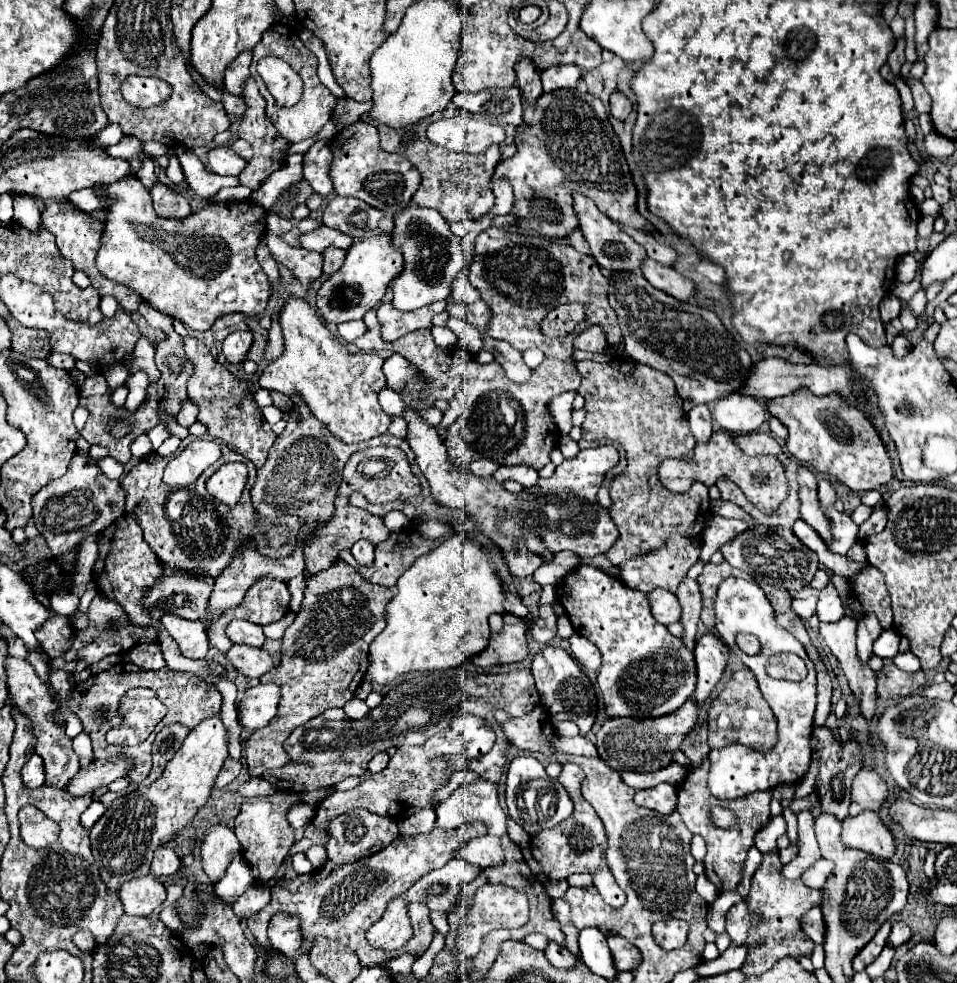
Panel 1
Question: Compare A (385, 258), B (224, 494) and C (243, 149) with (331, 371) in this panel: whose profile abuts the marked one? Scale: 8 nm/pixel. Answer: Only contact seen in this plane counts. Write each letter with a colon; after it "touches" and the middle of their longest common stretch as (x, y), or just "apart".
A: touches (320, 317)
B: apart
C: apart

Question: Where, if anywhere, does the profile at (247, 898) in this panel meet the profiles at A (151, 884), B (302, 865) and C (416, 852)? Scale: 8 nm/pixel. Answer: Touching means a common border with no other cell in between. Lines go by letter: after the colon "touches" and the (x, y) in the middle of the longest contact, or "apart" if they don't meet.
A: apart
B: apart
C: touches (263, 908)

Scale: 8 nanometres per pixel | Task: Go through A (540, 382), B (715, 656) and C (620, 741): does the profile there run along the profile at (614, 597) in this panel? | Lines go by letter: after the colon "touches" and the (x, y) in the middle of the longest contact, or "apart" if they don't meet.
A: apart
B: touches (696, 673)
C: touches (652, 717)

